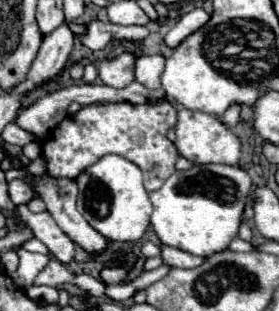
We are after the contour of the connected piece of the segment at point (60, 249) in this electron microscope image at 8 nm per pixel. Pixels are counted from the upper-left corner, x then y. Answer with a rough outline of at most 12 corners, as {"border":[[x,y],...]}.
{"border":[[26,204],[18,214],[34,236],[62,264],[74,260],[74,242],[48,212],[34,214]]}

